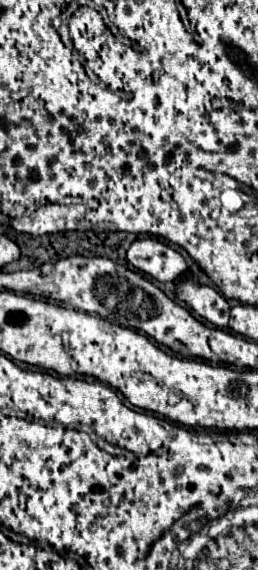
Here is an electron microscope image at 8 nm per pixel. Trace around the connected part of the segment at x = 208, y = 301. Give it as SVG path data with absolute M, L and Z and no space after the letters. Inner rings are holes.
M189 278L177 284L177 296L211 324L219 328L229 324L229 302L215 288L199 286L195 278Z

